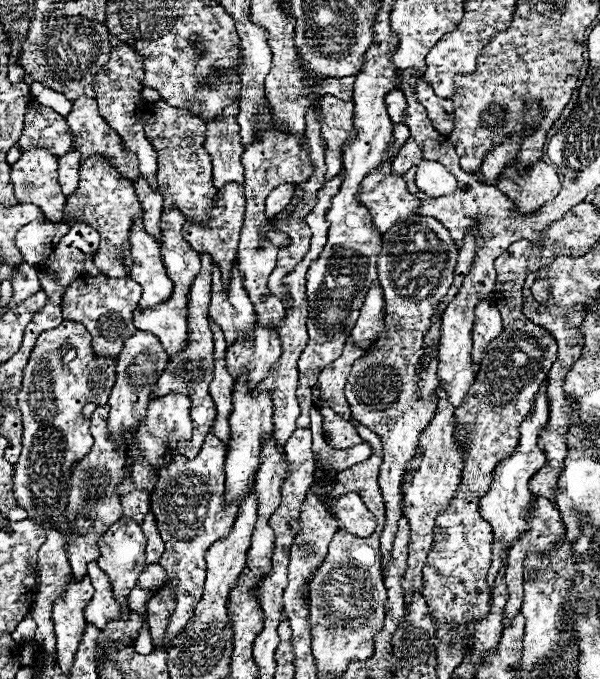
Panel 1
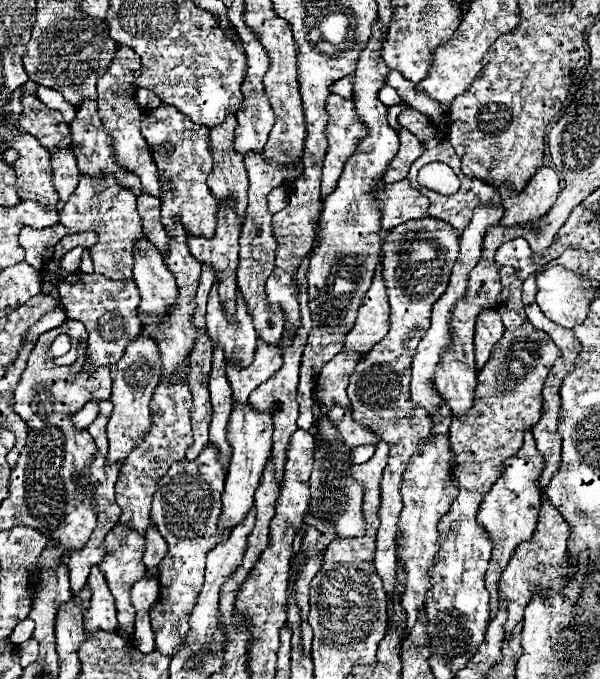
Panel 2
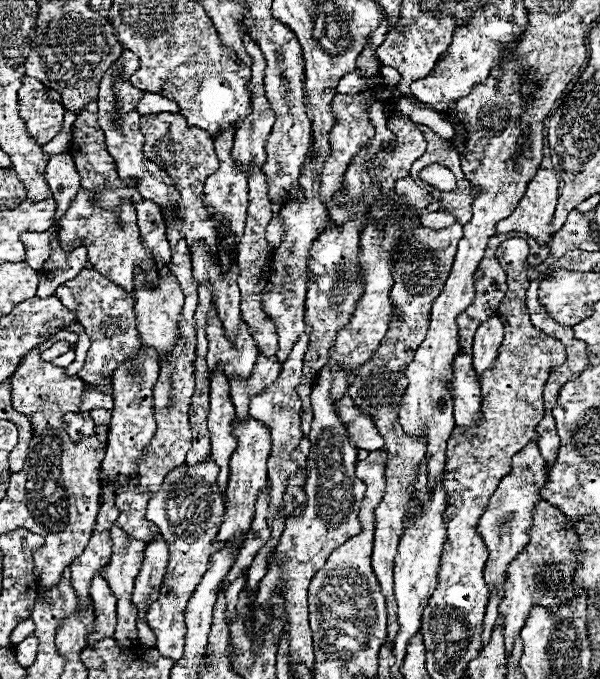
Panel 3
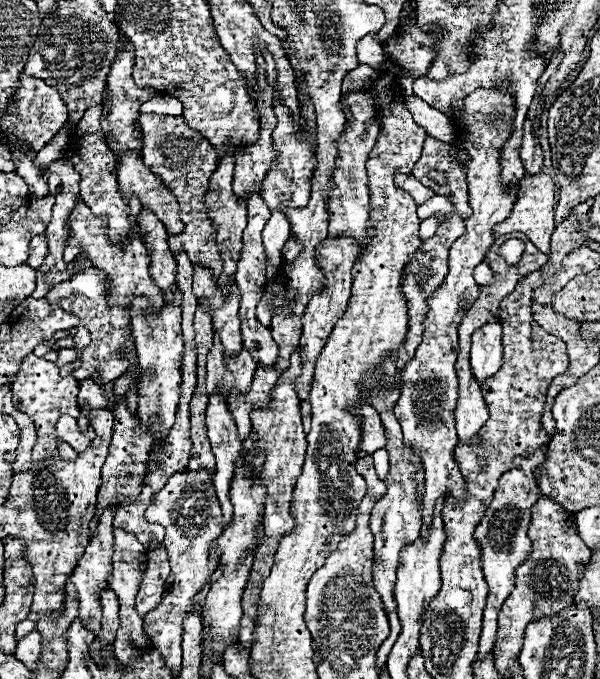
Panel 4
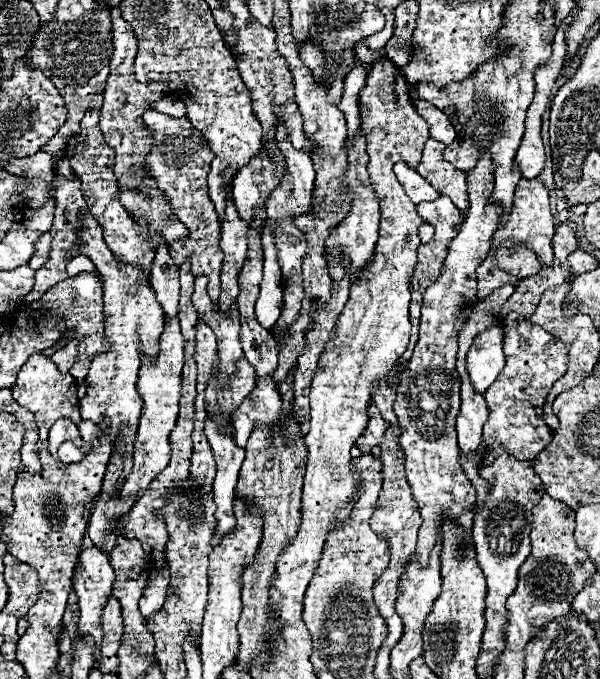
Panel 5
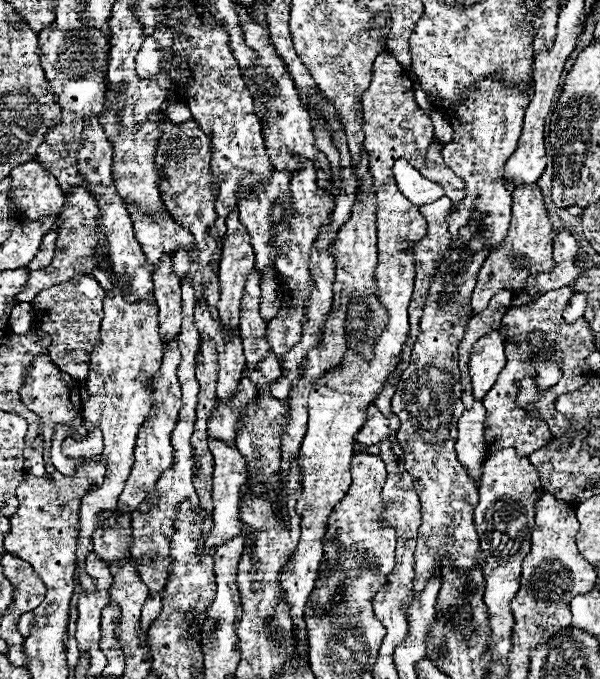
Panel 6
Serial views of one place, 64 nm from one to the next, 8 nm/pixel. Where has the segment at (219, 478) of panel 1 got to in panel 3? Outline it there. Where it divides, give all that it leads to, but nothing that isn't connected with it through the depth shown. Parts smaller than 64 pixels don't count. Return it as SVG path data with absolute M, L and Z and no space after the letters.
M206 460L204 464L196 466L184 464L180 468L174 468L168 474L168 478L164 478L162 488L150 498L146 510L146 520L154 522L160 528L162 538L170 548L170 560L162 582L160 598L148 610L146 620L152 632L156 634L156 648L174 662L182 658L182 646L186 634L186 624L184 624L186 604L194 594L198 582L202 580L204 572L208 570L210 556L224 546L216 542L216 534L220 530L224 516L224 504L216 488L216 476L218 468L214 460Z

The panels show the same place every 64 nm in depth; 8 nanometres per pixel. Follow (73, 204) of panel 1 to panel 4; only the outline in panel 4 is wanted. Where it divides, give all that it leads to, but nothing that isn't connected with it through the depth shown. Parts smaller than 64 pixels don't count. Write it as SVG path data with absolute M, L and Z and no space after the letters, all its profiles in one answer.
M80 200L76 212L72 212L72 216L68 220L70 234L68 234L68 246L64 250L64 262L72 262L74 256L84 252L88 256L88 260L92 260L94 268L102 270L106 274L108 282L110 282L108 296L106 296L108 306L126 306L126 308L132 308L130 302L136 298L138 288L140 288L140 296L146 296L150 300L150 312L160 312L164 300L160 296L160 290L156 288L156 284L152 282L152 278L148 274L150 258L146 254L144 244L136 236L132 236L124 246L114 246L108 240L108 236L106 236L106 226L108 224L104 224L104 220L92 216L90 208Z

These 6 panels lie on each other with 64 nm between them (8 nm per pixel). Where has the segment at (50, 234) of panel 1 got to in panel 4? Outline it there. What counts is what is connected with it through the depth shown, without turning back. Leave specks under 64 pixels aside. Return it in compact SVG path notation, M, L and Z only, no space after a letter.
M40 234L40 236L34 236L30 240L30 256L26 260L26 264L30 268L40 268L42 266L42 260L46 258L48 254L48 244L46 244L46 236Z

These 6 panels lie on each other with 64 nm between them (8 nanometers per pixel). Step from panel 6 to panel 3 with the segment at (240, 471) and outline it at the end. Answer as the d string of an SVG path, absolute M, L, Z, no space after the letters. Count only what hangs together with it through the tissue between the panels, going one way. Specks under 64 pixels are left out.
M214 372L210 380L210 412L208 430L212 438L212 458L220 466L218 490L222 500L226 500L226 484L230 476L230 456L236 450L236 436L232 432L234 406L230 400L230 386L222 372Z

